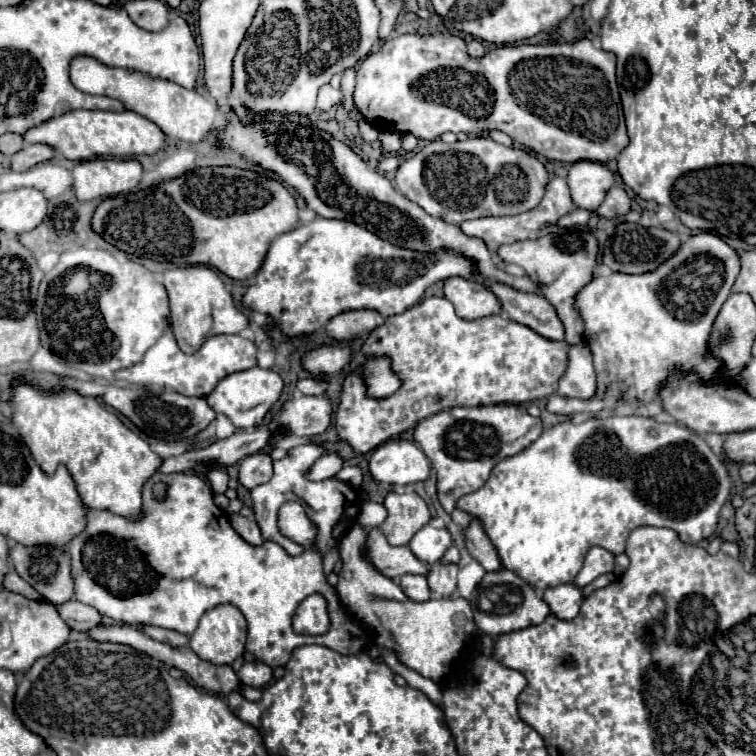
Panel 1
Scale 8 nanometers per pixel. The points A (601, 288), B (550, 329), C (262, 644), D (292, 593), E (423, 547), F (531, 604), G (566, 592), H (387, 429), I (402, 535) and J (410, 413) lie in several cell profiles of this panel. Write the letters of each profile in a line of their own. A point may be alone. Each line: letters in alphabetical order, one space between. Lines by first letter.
A
B
C D
E
F
G
H J
I

